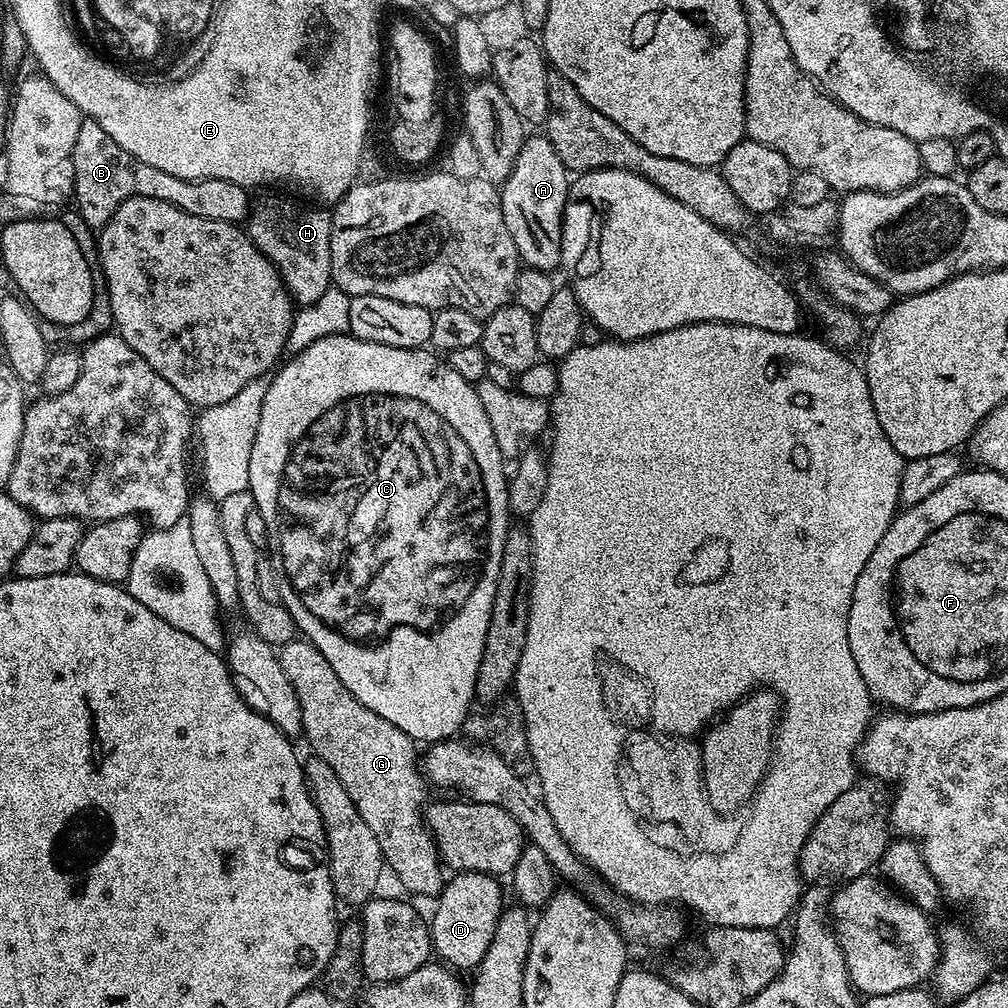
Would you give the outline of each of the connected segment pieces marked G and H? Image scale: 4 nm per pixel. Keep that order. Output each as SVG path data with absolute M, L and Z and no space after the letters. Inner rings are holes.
M297 638L292 642L283 645L278 652L280 658L280 665L283 670L286 671L286 676L291 682L294 688L295 697L298 698L300 717L302 718L303 726L301 728L304 739L306 738L309 746L312 748L311 753L315 756L322 758L324 762L338 775L338 780L342 782L342 786L345 787L347 794L350 795L350 800L354 802L355 808L362 816L362 820L366 822L366 826L369 827L371 834L378 841L381 859L385 862L385 865L394 872L397 880L410 892L414 894L422 894L424 896L435 897L442 889L444 885L444 877L442 878L442 872L440 870L442 862L439 858L439 852L436 850L435 840L432 838L431 833L427 829L427 825L424 821L424 805L427 801L426 790L428 791L427 781L423 777L423 773L420 771L420 764L418 761L418 752L416 756L415 741L412 740L404 731L399 730L398 726L394 726L392 722L387 722L386 718L382 718L380 714L375 714L369 707L361 704L361 702L354 697L345 686L342 684L342 680L334 674L334 668L330 666L326 658L322 657L321 652L308 641Z
M268 196L251 205L246 221L246 231L254 246L274 262L284 283L284 289L297 305L318 302L318 298L333 287L330 266L330 238L332 214L327 207L307 208L292 200L279 200Z

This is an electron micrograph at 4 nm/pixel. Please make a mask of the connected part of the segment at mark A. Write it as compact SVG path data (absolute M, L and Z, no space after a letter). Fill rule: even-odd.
M544 134L529 135L525 139L522 150L518 150L518 162L514 162L514 170L510 178L500 188L500 205L502 218L506 218L506 230L510 230L510 238L514 238L514 246L518 250L520 260L527 267L537 268L543 272L555 273L555 268L561 267L562 254L562 222L564 221L564 207L568 201L568 185L570 171L558 156L558 152Z

